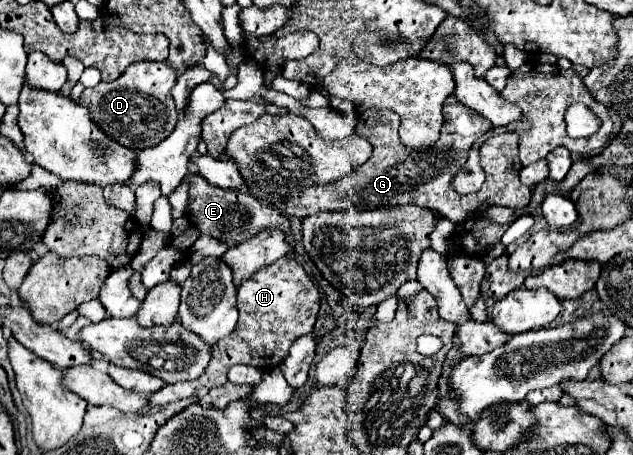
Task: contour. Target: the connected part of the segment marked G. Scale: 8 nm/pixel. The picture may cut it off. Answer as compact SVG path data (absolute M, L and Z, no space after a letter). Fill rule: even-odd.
M450 96L444 104L444 126L436 146L424 150L414 150L404 146L398 136L398 126L400 126L400 116L392 110L366 110L364 114L360 114L356 122L356 130L362 136L366 136L374 146L374 152L366 160L366 164L352 170L350 174L346 174L336 182L306 188L298 198L290 200L290 206L288 210L282 210L282 216L304 220L306 216L316 214L320 210L364 212L368 208L392 208L404 204L426 206L432 212L438 212L440 216L452 220L454 224L464 222L468 216L474 216L482 208L480 192L460 196L458 192L452 190L452 176L456 176L456 172L460 172L460 168L466 164L468 150L472 148L474 140L478 140L484 132L488 132L492 124L484 116L480 116L472 108L466 108L454 96ZM454 138L460 138L462 146L456 146ZM406 162L418 162L418 164L410 164L416 166L416 170L410 170L410 178L408 178L408 170L404 176Z

